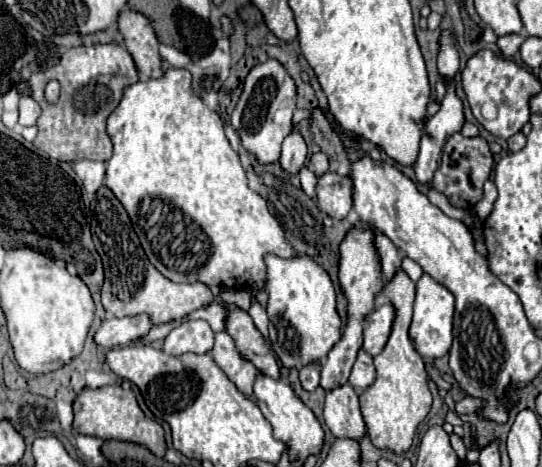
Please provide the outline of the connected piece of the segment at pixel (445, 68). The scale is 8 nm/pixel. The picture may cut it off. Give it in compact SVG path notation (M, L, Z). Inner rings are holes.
M442 33L440 39L440 55L438 55L438 71L444 77L454 77L454 73L458 71L460 59L458 59L458 51L454 47L454 39L450 33Z

